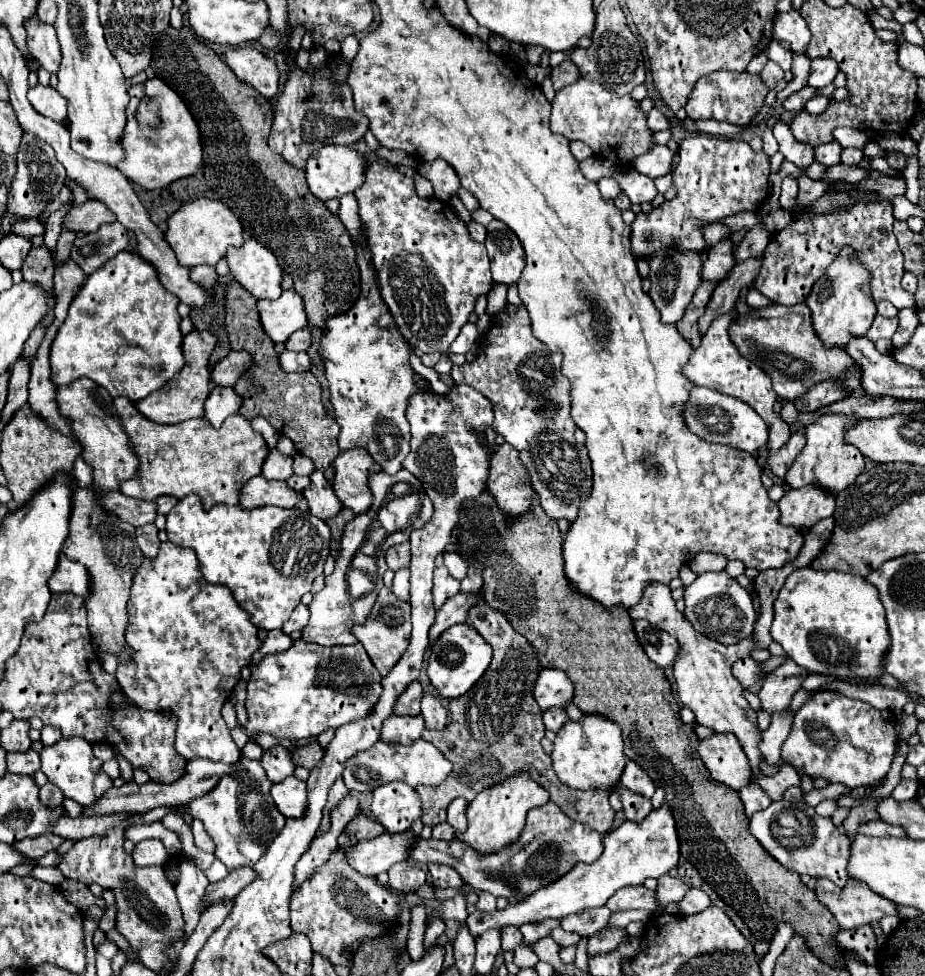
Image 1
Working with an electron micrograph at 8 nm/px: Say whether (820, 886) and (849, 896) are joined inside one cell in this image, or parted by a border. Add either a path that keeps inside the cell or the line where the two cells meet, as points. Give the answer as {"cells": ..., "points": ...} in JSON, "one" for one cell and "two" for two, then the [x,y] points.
{"cells":"one","points":[[827,897],[850,901]]}

